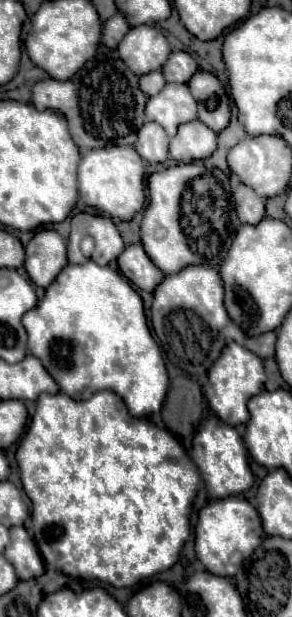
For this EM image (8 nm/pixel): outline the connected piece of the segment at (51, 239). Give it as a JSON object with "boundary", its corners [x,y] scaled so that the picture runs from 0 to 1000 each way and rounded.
{"boundary":[[[185,373],[130,376],[103,395],[89,399],[89,425],[82,434],[103,454],[137,464],[164,467],[192,444],[233,428],[226,415],[226,392]]]}

